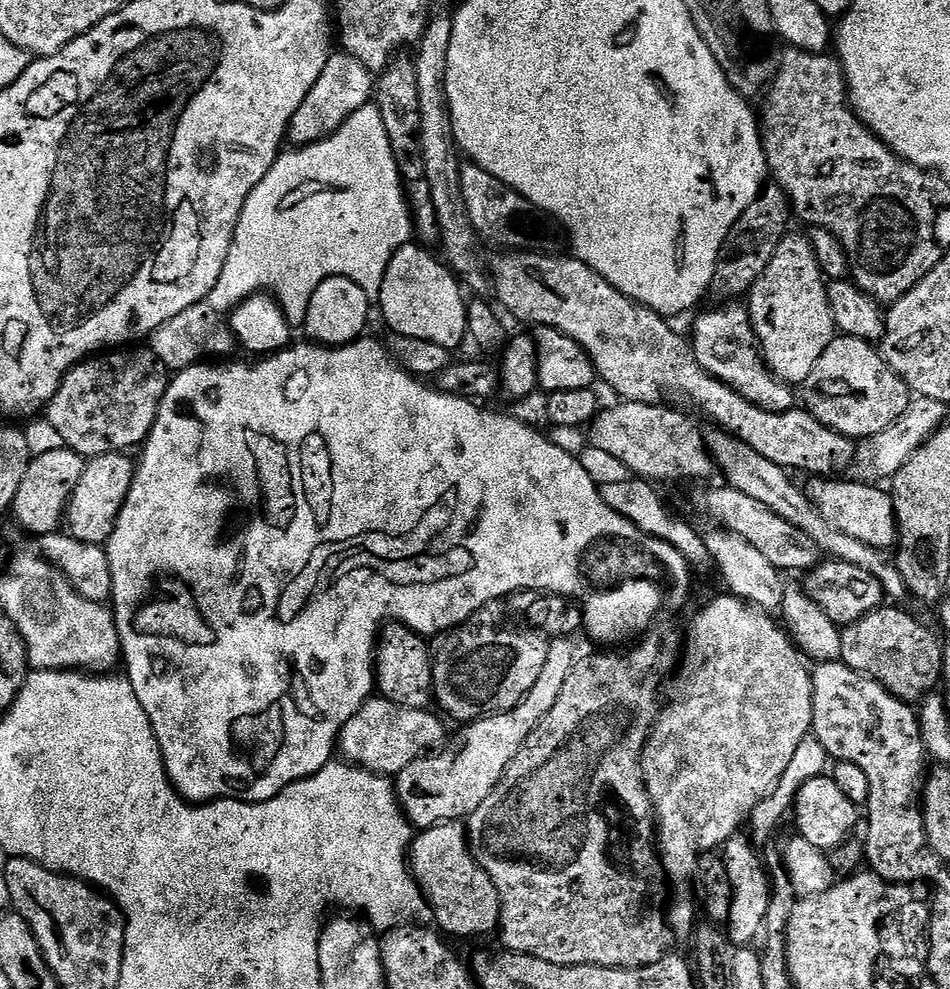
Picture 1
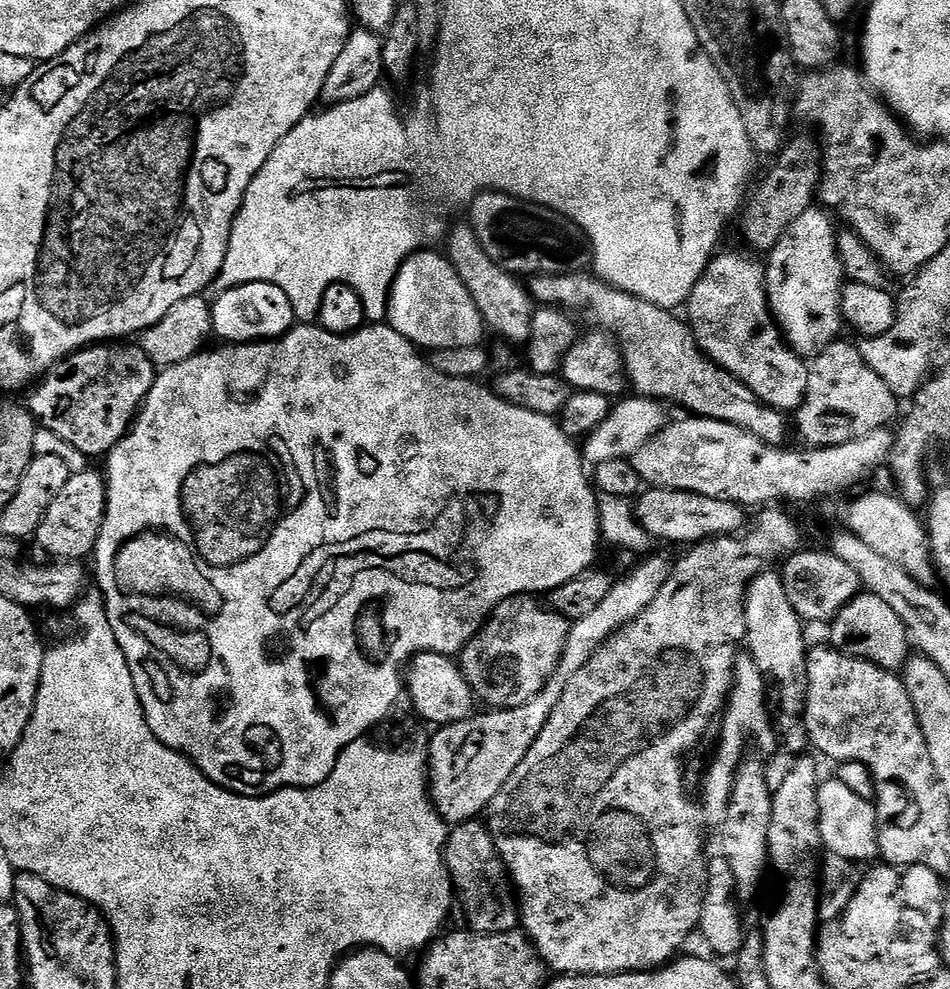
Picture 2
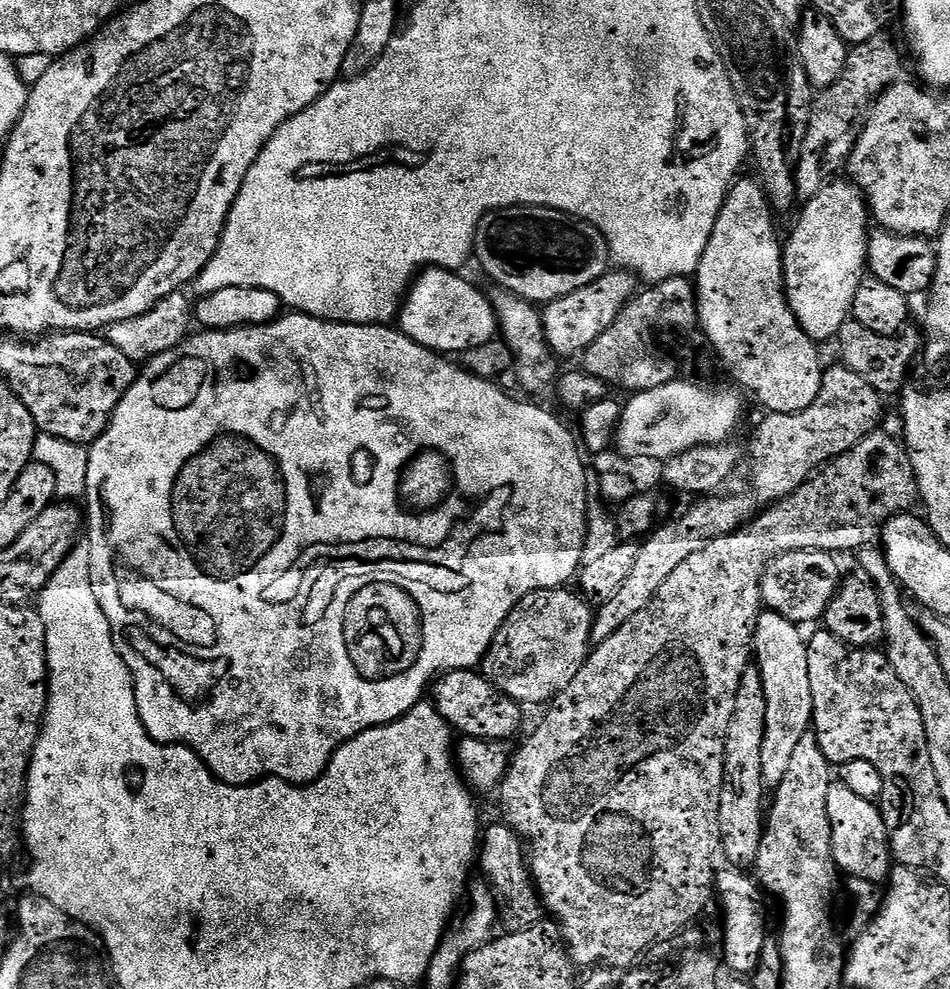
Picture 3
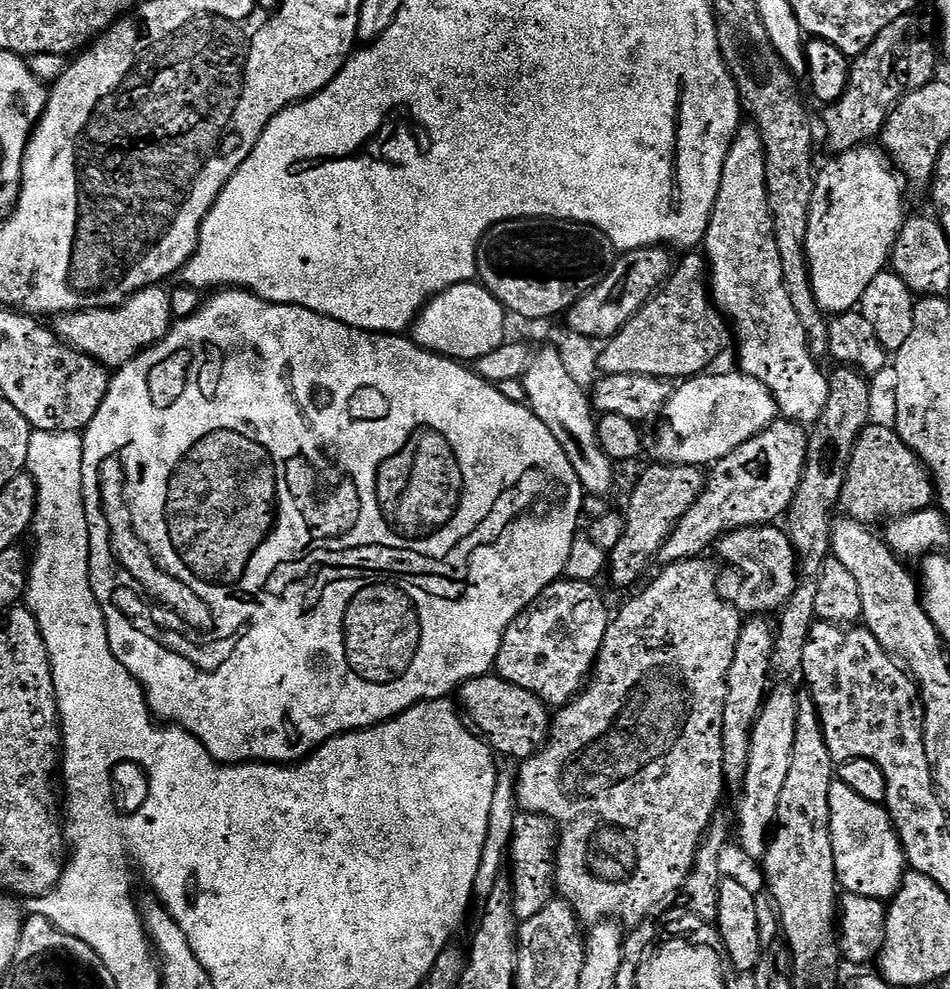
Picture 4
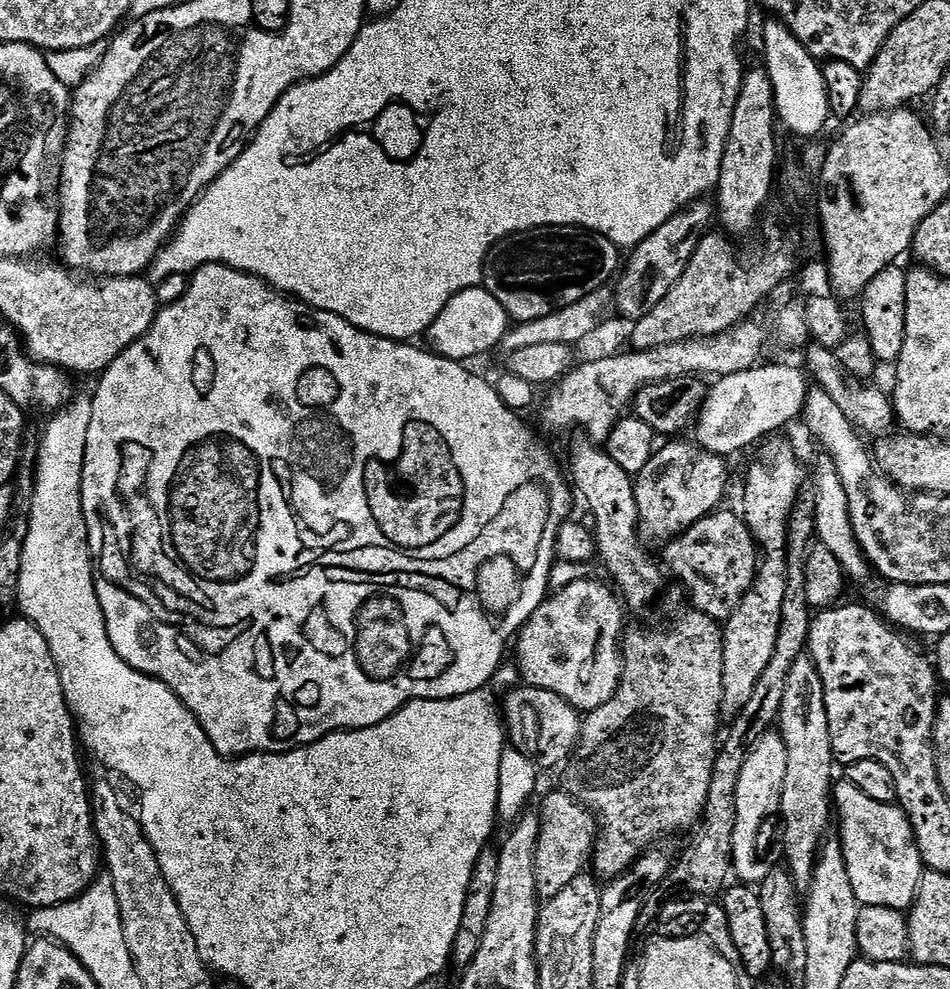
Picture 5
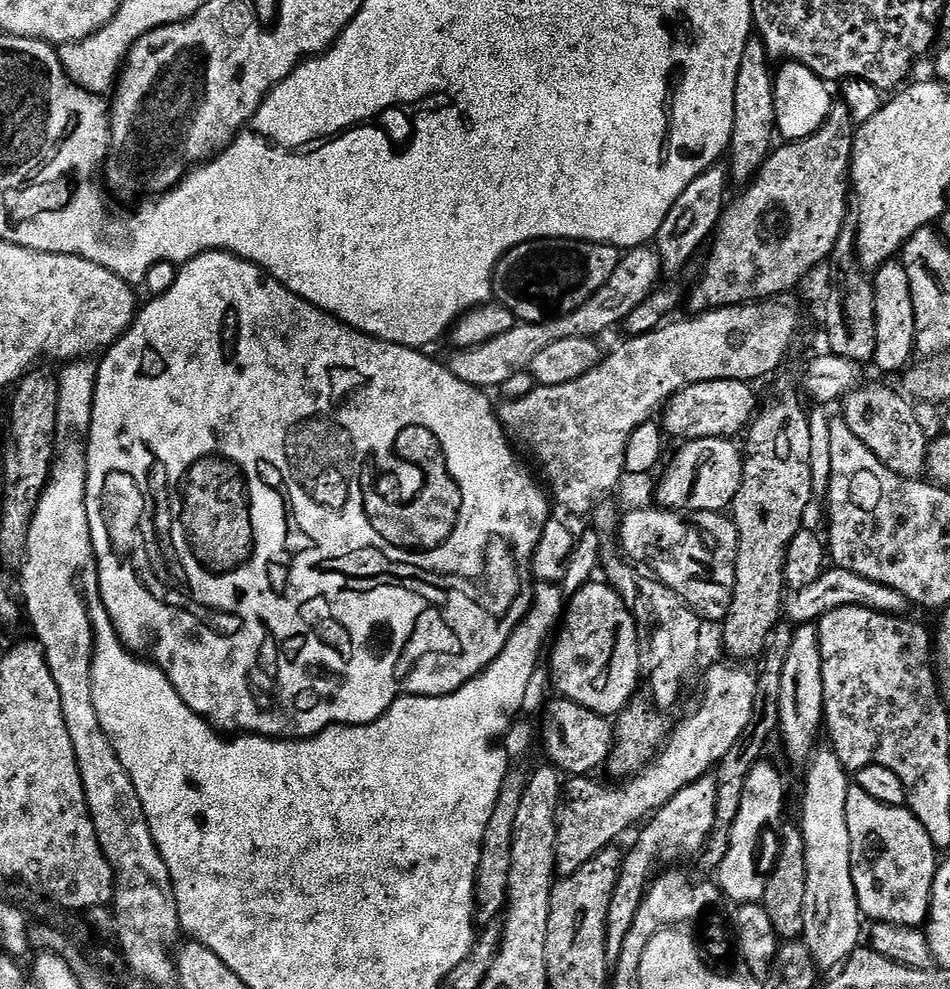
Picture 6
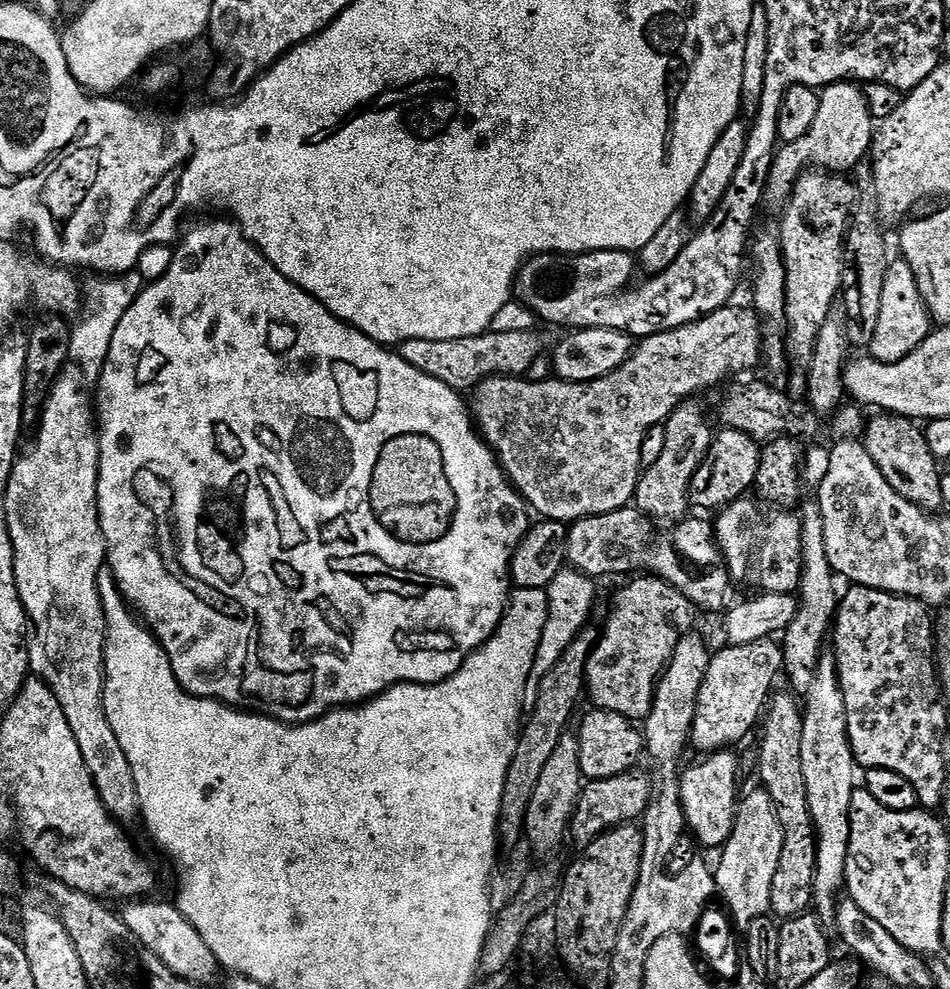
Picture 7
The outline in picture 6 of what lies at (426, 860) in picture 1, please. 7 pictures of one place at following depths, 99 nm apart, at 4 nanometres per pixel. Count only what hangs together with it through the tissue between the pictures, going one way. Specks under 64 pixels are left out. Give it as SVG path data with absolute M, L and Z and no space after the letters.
M738 662L727 663L716 664L707 672L704 678L703 699L698 708L688 715L677 729L675 727L671 731L664 747L642 773L613 783L616 784L613 787L592 780L594 778L591 775L573 776L567 781L566 799L563 801L556 826L556 870L561 877L574 874L582 866L586 866L586 862L590 862L590 858L594 858L596 853L600 853L606 847L611 847L618 836L634 824L639 825L650 815L653 815L679 790L709 775L715 766L720 764L732 746L738 742L738 738L742 736L742 732L748 726L750 716L752 716L758 678L757 673L749 669L751 668L749 665Z

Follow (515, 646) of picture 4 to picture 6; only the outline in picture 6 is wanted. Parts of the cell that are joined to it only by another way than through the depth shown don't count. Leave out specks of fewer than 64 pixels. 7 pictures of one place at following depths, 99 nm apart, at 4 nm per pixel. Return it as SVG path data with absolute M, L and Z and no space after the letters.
M589 582L570 596L562 623L554 636L552 648L552 666L550 665L550 680L561 697L565 700L578 702L578 706L586 706L586 710L594 710L607 718L615 718L632 703L637 695L636 687L642 684L642 649L639 632L636 629L634 617L622 602L622 598L607 582Z

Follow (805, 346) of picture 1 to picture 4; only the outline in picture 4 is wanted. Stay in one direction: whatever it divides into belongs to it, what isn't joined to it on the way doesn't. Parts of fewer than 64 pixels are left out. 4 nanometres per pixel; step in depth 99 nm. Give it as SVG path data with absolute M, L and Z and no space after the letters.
M861 146L859 148L851 148L849 152L841 152L833 155L831 158L833 160L821 172L819 169L815 173L816 185L814 186L814 194L812 195L810 218L808 219L808 229L806 230L806 254L808 255L808 269L810 270L810 278L812 279L814 298L818 302L820 311L825 314L839 314L841 312L853 311L859 305L862 294L866 294L866 286L870 286L870 282L874 282L874 278L878 278L878 274L889 267L892 247L894 246L900 229L906 223L903 188L905 185L902 183L901 173L897 171L892 161L889 160L888 154L884 151L883 147Z

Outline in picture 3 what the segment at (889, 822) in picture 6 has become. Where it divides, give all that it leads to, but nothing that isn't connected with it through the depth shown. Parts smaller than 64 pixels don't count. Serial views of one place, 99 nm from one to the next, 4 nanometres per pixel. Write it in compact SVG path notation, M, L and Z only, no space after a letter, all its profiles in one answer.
M834 782L826 794L826 810L832 831L832 856L836 859L837 869L845 877L857 876L873 882L887 881L894 861L879 807L871 800L858 798L858 794L852 793L845 784Z

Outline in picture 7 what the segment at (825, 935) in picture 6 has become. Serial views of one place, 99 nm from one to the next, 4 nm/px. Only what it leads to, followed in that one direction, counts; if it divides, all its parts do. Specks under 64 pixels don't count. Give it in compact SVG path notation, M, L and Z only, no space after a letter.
M821 655L814 682L810 682L810 690L803 693L802 711L802 778L806 778L806 798L812 825L816 828L816 877L812 883L812 898L815 915L821 921L832 922L836 918L839 892L845 887L850 798L858 787L858 765L848 741L846 704L840 690L840 675L836 673L835 655Z

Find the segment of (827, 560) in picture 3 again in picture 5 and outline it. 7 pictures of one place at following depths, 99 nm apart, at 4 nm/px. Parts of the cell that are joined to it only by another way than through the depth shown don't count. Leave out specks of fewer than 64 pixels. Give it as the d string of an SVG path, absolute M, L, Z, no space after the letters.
M724 511L702 517L662 549L667 571L673 572L692 595L691 607L717 622L732 617L740 599L752 588L758 563L756 539L744 525L743 515Z

